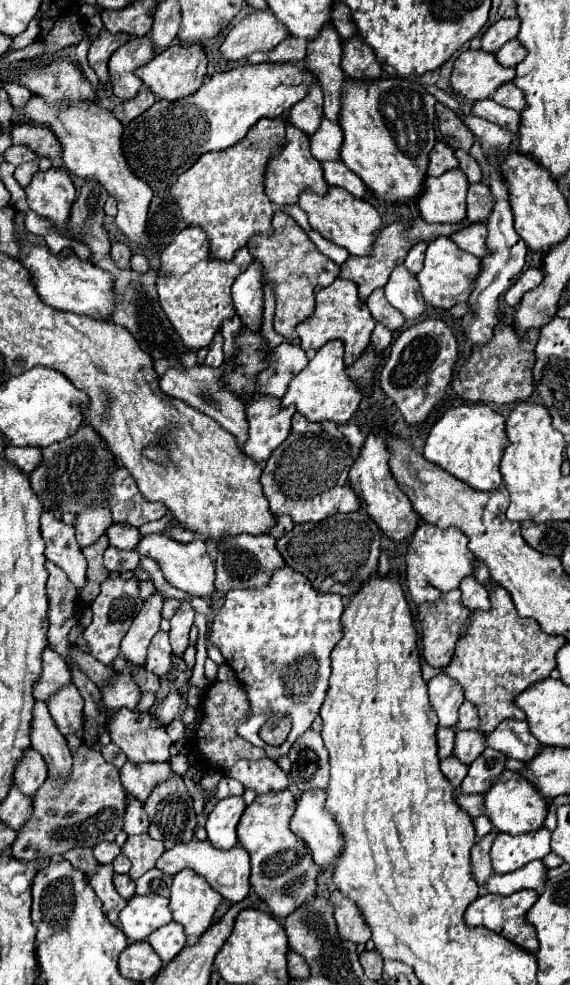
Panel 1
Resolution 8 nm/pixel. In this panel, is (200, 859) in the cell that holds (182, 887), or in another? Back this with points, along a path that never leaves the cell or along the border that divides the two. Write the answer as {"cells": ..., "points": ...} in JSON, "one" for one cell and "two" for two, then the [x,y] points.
{"cells":"two","points":[[173,876],[184,869],[192,869],[198,875],[202,875],[212,886],[212,889],[220,893],[223,900]]}

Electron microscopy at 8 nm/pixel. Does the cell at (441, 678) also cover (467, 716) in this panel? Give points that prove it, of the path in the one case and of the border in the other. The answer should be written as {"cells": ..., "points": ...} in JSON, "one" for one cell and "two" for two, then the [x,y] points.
{"cells":"two","points":[[455,728],[456,723],[458,723],[458,711],[460,710],[460,705],[462,705],[462,703],[464,703],[464,701],[466,700]]}

